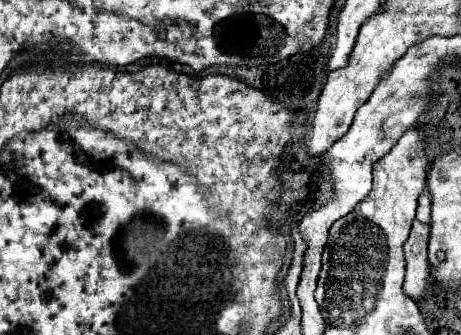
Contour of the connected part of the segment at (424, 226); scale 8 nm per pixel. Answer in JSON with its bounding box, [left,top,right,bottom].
[403,190,431,300]

